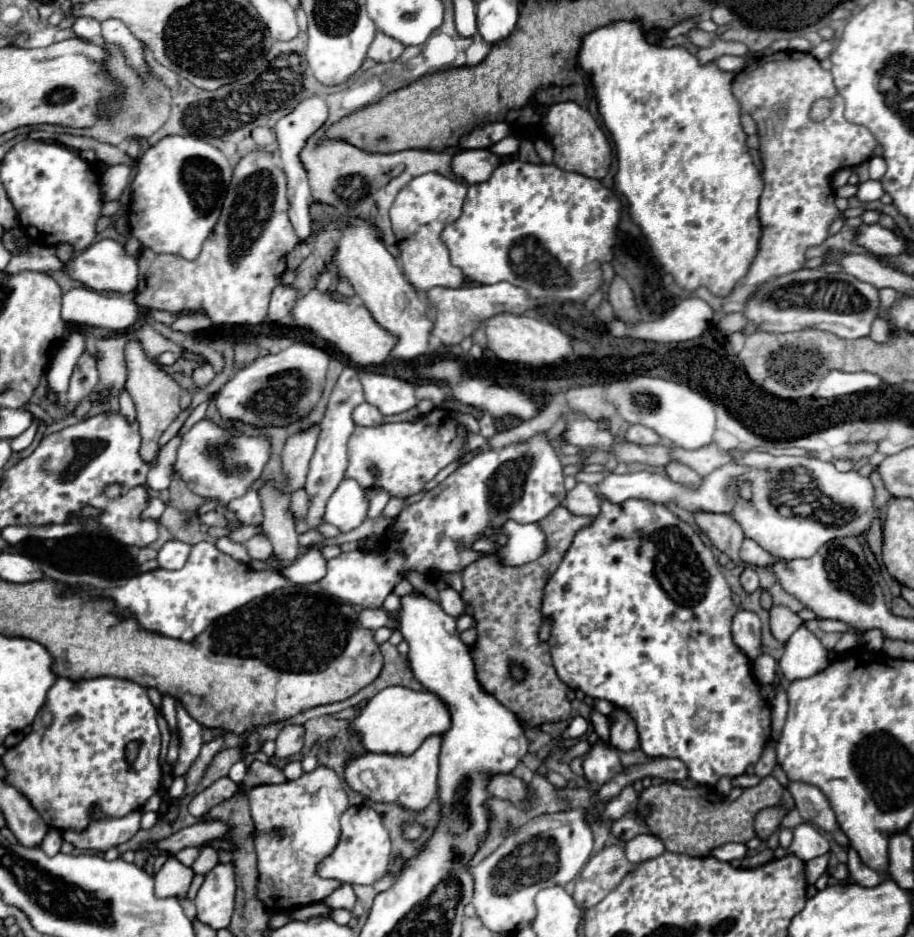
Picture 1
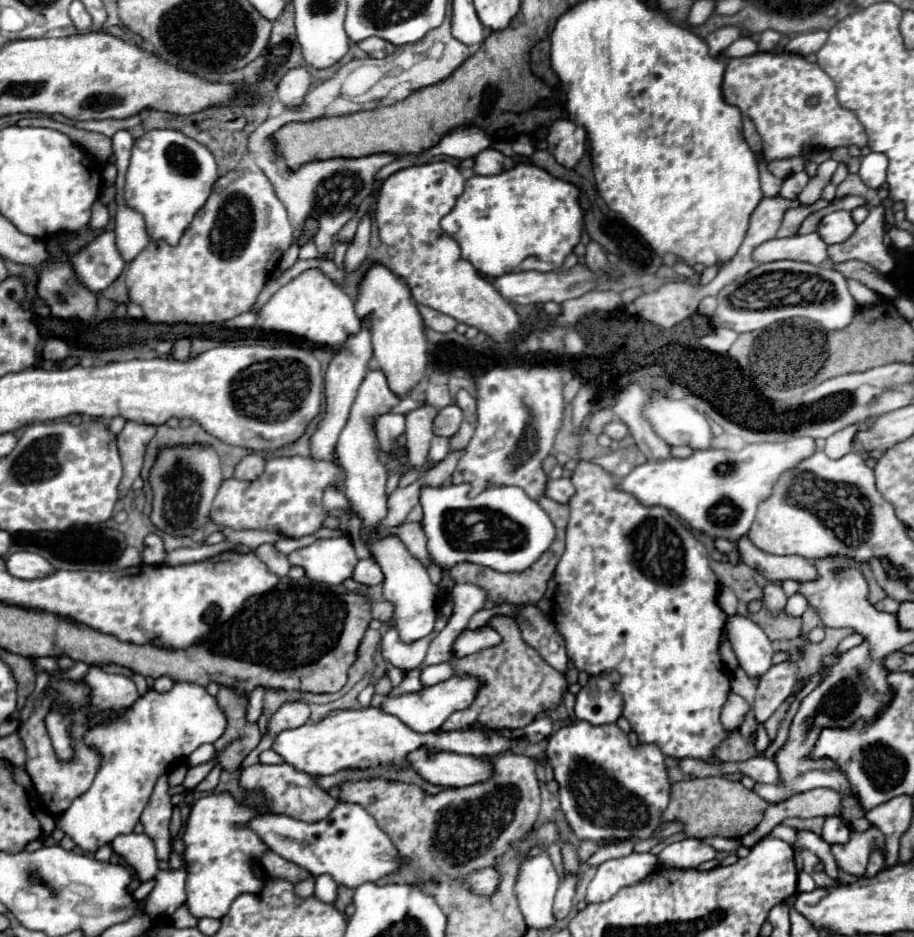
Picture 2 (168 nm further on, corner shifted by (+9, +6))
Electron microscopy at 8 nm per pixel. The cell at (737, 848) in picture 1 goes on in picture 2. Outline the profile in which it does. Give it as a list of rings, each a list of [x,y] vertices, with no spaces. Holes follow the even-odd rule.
[[[685,839],[679,843],[671,843],[667,845],[659,857],[657,857],[657,865],[659,867],[675,867],[675,869],[695,869],[705,861],[715,859],[717,851],[709,845],[705,845],[699,839]]]

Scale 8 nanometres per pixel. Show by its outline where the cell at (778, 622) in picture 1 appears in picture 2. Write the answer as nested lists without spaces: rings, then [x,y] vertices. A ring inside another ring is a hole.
[[[775,583],[765,585],[765,589],[763,589],[763,605],[765,605],[769,611],[773,611],[773,613],[783,611],[785,603],[787,603],[787,597],[785,597],[781,585],[775,585]]]

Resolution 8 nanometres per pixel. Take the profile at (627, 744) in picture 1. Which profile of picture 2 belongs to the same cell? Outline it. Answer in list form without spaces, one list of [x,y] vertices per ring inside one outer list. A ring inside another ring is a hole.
[[[603,673],[589,677],[587,685],[581,687],[575,701],[575,717],[591,725],[615,723],[623,709],[623,699],[615,685],[619,683],[617,673]]]

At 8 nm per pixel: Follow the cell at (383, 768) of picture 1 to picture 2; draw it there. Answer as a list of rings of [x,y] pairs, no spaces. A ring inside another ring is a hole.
[[[357,709],[357,711],[335,711],[329,717],[317,721],[317,723],[305,723],[297,729],[281,731],[275,739],[271,749],[279,753],[287,765],[295,767],[297,771],[309,773],[309,775],[331,775],[347,767],[375,767],[379,763],[385,765],[407,765],[405,757],[409,751],[427,745],[431,749],[443,749],[443,751],[457,751],[465,755],[499,755],[503,751],[511,751],[517,747],[519,739],[509,739],[499,733],[487,733],[479,729],[471,731],[451,731],[451,733],[415,733],[409,727],[405,727],[397,717],[383,713],[381,709]]]

